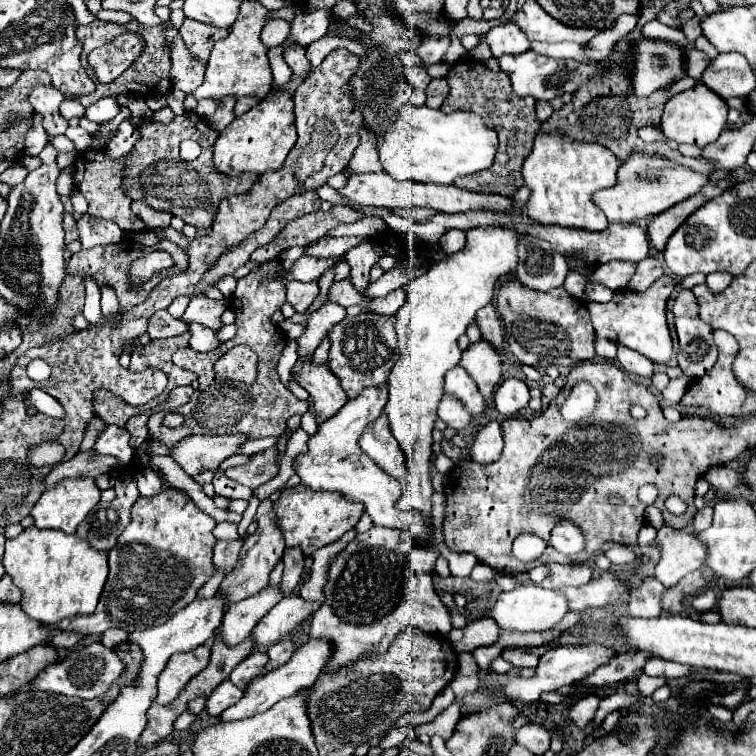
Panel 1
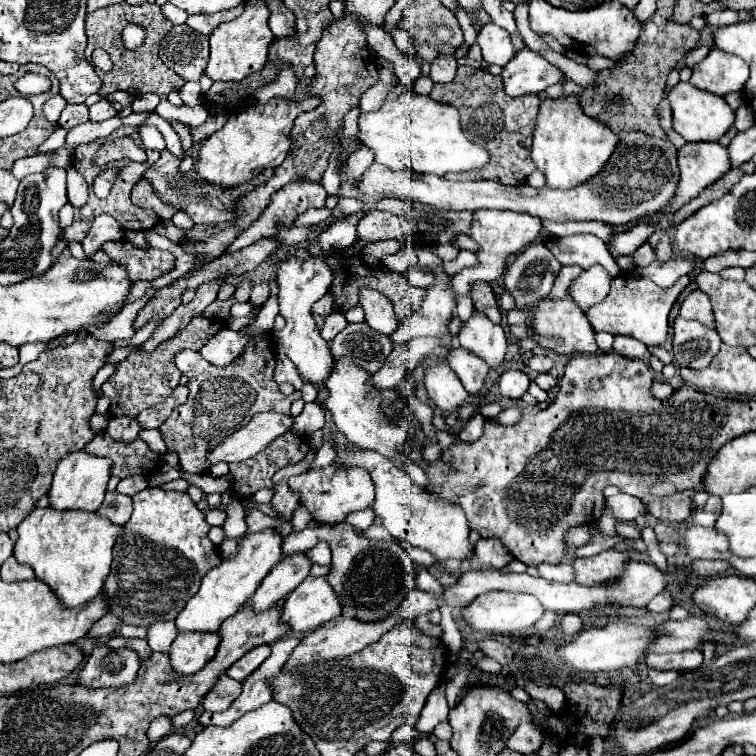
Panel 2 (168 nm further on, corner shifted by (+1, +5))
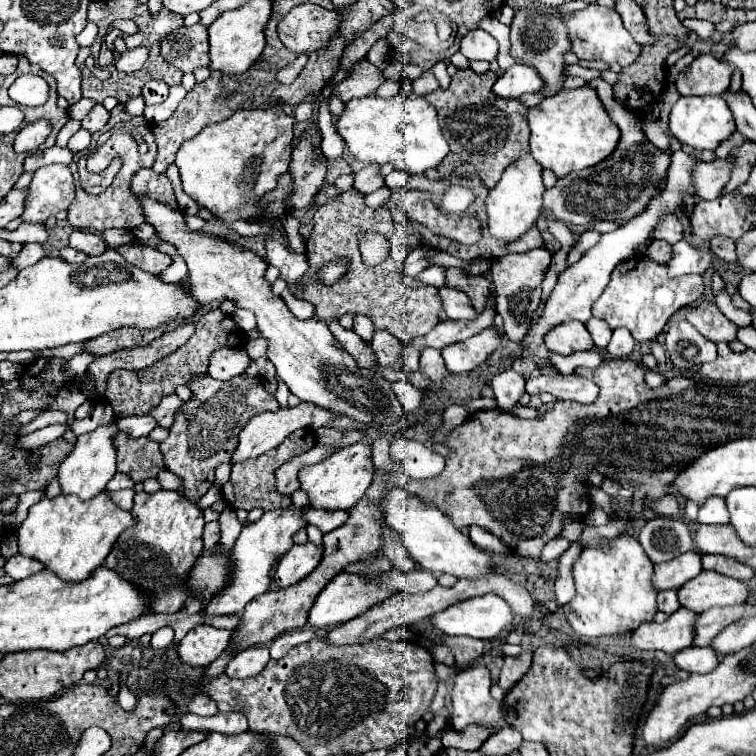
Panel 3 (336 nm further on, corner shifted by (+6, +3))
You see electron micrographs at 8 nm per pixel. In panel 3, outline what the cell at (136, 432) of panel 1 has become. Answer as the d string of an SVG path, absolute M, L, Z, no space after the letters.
M167 394L159 406L155 406L155 410L151 410L149 414L155 418L155 422L161 426L161 428L169 428L173 424L173 416L175 416L175 410L179 410L179 406L183 404L183 400L177 396L177 394Z

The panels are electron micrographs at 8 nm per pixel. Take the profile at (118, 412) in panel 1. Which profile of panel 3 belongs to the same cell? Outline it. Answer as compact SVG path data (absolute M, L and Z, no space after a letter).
M213 310L203 314L197 320L195 334L183 344L179 350L167 354L159 362L155 362L149 368L143 370L113 370L107 380L107 388L103 392L105 400L111 404L115 416L143 416L153 406L159 404L159 400L167 394L173 394L179 384L185 384L195 374L207 374L207 358L211 356L211 350L217 350L221 346L245 346L247 334L237 328L231 316L221 314L221 310Z

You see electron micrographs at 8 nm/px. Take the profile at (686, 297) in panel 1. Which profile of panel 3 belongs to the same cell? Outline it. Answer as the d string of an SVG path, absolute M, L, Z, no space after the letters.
M699 302L697 306L689 308L685 320L691 322L711 342L731 342L737 338L737 326L721 314L715 302Z

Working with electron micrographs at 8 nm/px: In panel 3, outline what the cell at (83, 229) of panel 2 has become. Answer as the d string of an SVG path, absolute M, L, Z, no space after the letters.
M73 230L73 234L69 236L69 246L77 248L89 256L105 252L105 244L103 244L101 236L93 234L89 230Z

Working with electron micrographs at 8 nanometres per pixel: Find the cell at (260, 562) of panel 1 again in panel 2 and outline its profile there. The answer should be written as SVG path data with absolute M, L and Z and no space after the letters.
M310 450L304 460L300 464L292 464L288 468L280 468L274 474L274 498L272 498L272 506L274 510L278 510L280 518L292 518L294 508L298 506L298 496L288 488L288 478L294 474L302 474L308 470L310 462L314 460L314 450Z

